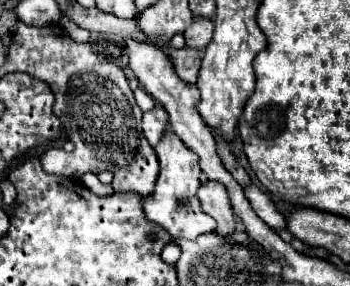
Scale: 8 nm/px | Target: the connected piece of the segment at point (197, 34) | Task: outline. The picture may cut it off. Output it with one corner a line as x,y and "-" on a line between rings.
194,17
194,23
184,31
186,47
204,49
204,47
210,43
210,39
212,39
212,31
214,31
214,23
212,23
212,19

